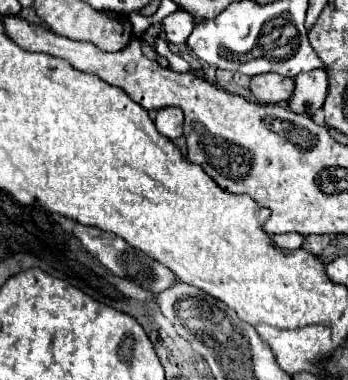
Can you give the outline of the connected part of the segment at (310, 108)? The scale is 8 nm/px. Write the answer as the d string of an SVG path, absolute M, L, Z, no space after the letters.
M319 68L295 76L295 90L287 102L293 112L313 116L323 106L325 96L327 96L327 74L325 70Z

